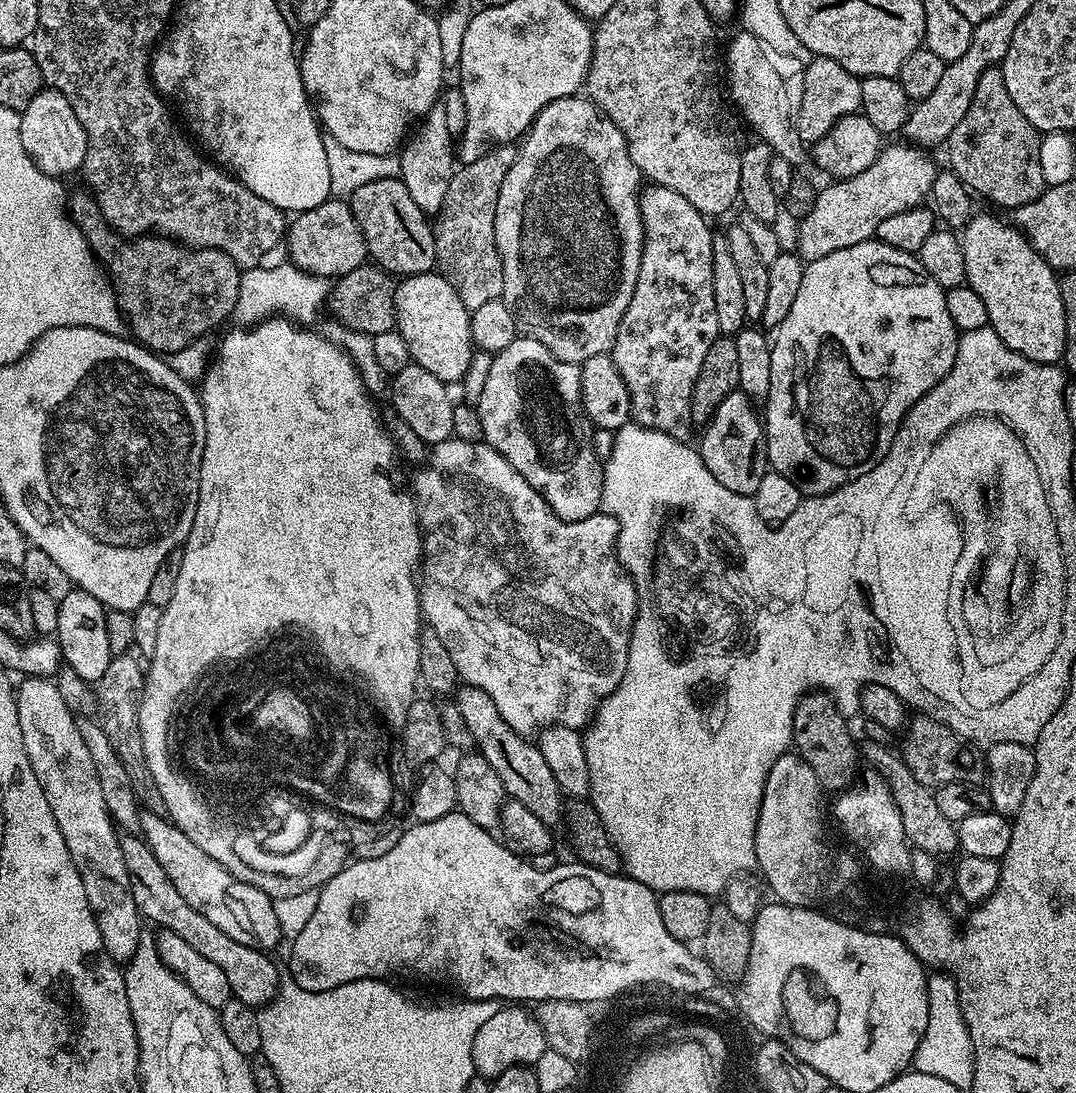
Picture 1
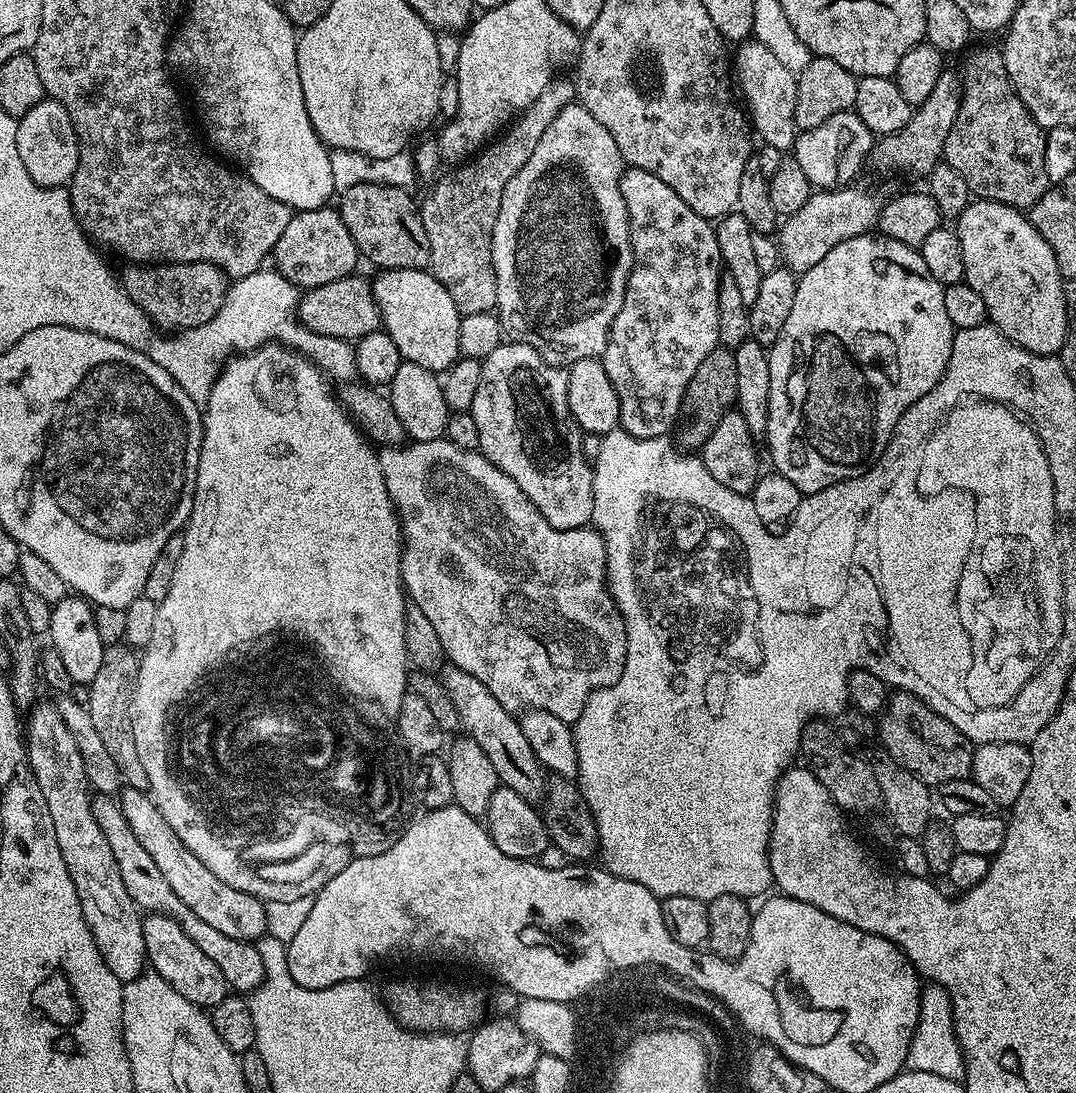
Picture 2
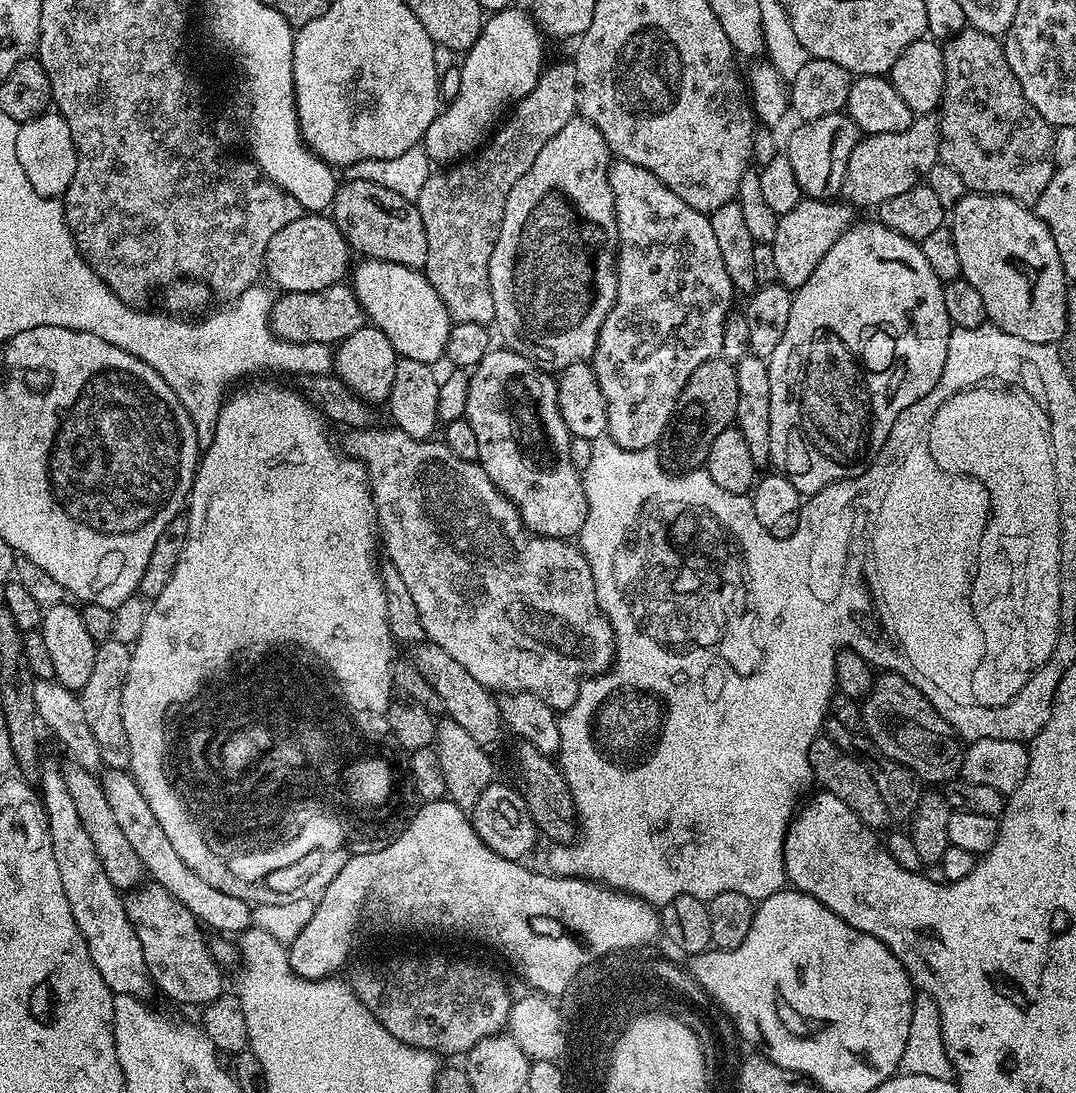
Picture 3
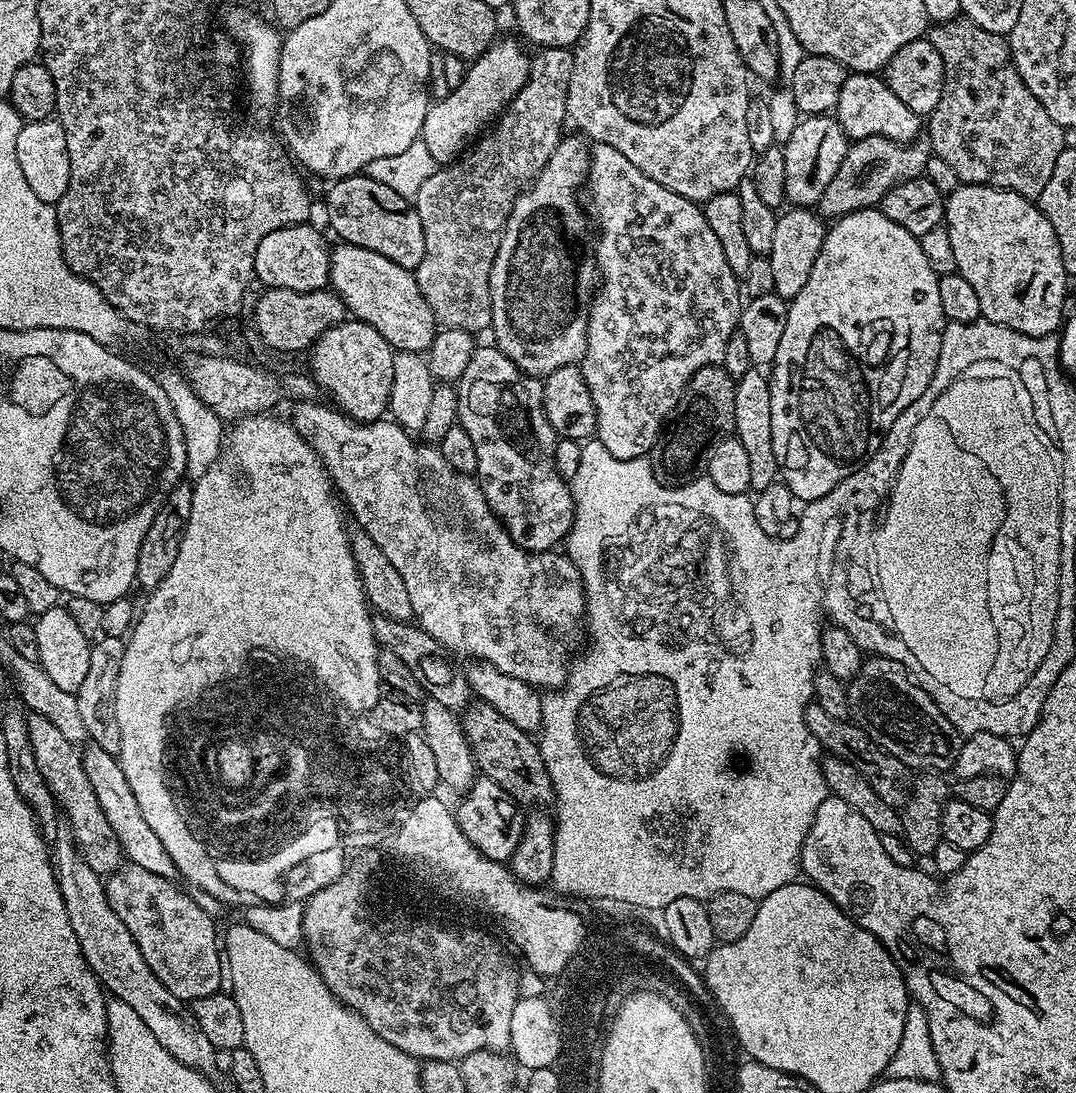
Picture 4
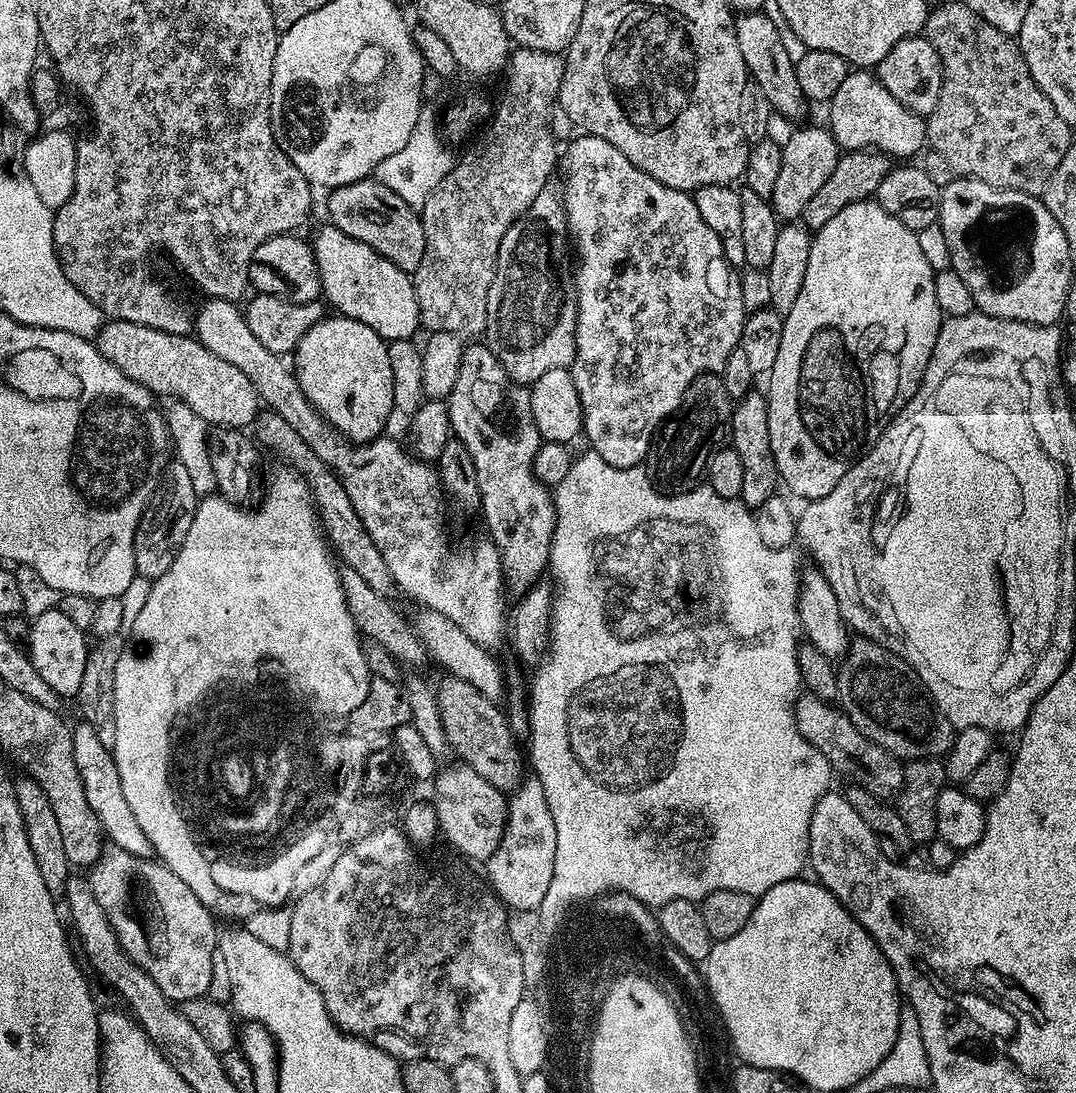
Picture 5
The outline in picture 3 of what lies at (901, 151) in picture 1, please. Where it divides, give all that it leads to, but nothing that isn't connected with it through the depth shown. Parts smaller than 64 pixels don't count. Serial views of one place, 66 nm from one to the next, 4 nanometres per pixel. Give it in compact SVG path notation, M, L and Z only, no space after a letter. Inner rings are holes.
M801 198L798 206L790 210L790 214L780 217L778 222L778 234L774 234L774 242L771 244L774 252L777 281L789 290L800 288L814 274L818 262L826 258L826 250L842 238L847 228L854 223L853 209L847 203L830 200L809 200Z

